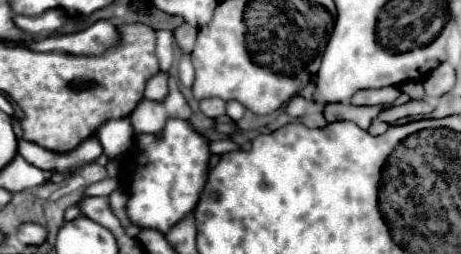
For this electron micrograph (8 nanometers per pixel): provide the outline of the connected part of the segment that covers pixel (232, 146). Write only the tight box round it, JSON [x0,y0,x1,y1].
[210,139,238,155]

